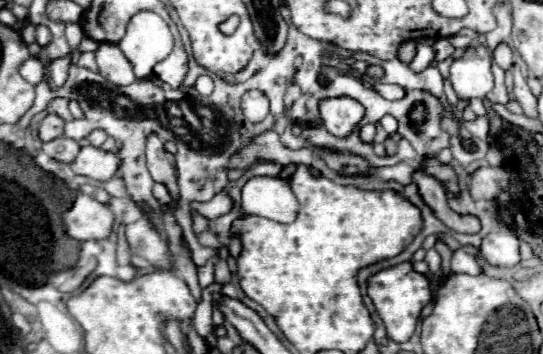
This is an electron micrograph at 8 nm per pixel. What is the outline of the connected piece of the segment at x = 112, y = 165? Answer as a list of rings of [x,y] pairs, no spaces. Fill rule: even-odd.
[[[84,146],[70,166],[80,176],[88,176],[98,182],[108,182],[116,176],[116,170],[120,166],[120,156],[114,152],[104,152],[102,148]]]

